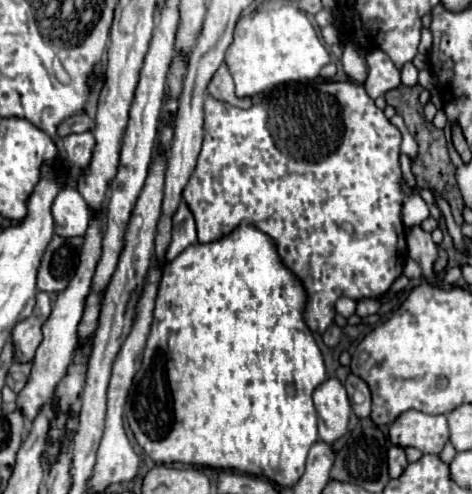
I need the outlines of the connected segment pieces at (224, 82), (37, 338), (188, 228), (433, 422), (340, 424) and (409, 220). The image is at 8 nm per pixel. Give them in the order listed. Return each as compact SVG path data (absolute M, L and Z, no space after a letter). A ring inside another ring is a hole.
M221 64L221 68L215 72L213 80L209 82L209 94L221 102L227 102L231 106L237 108L249 108L253 104L253 100L249 96L245 98L237 98L235 96L235 86L233 86L233 78L227 70L227 64Z
M39 292L37 294L37 304L31 312L29 318L25 318L23 322L19 322L13 328L13 348L15 348L15 360L33 360L37 346L41 344L43 336L41 336L41 326L45 324L45 320L51 314L51 298L47 292Z
M181 202L177 214L173 216L173 238L171 246L167 250L167 260L171 262L179 252L183 252L189 244L197 242L197 230L195 230L195 220L185 202Z
M407 410L391 424L389 438L393 444L403 448L413 446L425 454L439 454L449 440L447 418Z
M337 378L325 380L313 394L313 402L319 414L319 438L325 444L333 444L349 430L351 406L343 384Z
M409 196L403 204L403 224L405 226L419 226L425 218L429 218L429 206L423 202L421 196Z

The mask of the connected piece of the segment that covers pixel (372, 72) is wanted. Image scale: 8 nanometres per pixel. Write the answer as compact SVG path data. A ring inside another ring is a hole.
M371 48L369 56L365 56L365 62L367 62L367 80L363 86L371 98L379 98L387 90L397 88L401 84L399 70L389 60L389 56L385 56L383 50Z

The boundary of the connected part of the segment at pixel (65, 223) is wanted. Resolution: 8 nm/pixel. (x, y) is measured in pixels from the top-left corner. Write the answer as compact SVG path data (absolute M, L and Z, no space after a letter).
M67 186L53 202L55 234L71 238L83 236L89 228L89 208L75 186Z

